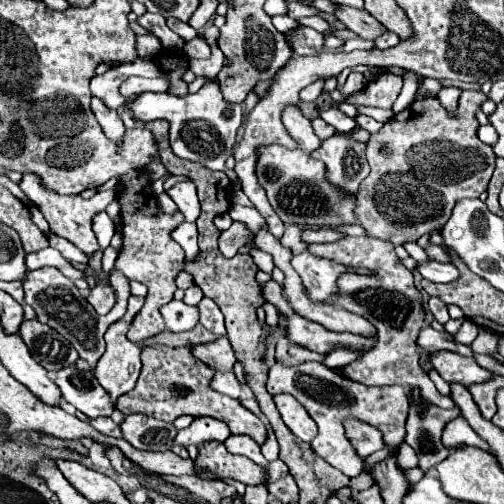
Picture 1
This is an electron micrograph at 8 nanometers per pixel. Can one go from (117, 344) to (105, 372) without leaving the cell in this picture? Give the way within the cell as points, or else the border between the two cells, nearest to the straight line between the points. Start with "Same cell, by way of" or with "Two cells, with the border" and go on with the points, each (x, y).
Same cell, by way of (108, 358)

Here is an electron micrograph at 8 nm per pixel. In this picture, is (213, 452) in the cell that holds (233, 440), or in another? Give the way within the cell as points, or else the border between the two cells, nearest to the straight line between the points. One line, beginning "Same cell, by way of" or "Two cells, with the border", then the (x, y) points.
Two cells, with the border (224, 443), (229, 453), (248, 457), (248, 459), (251, 459), (266, 470)

